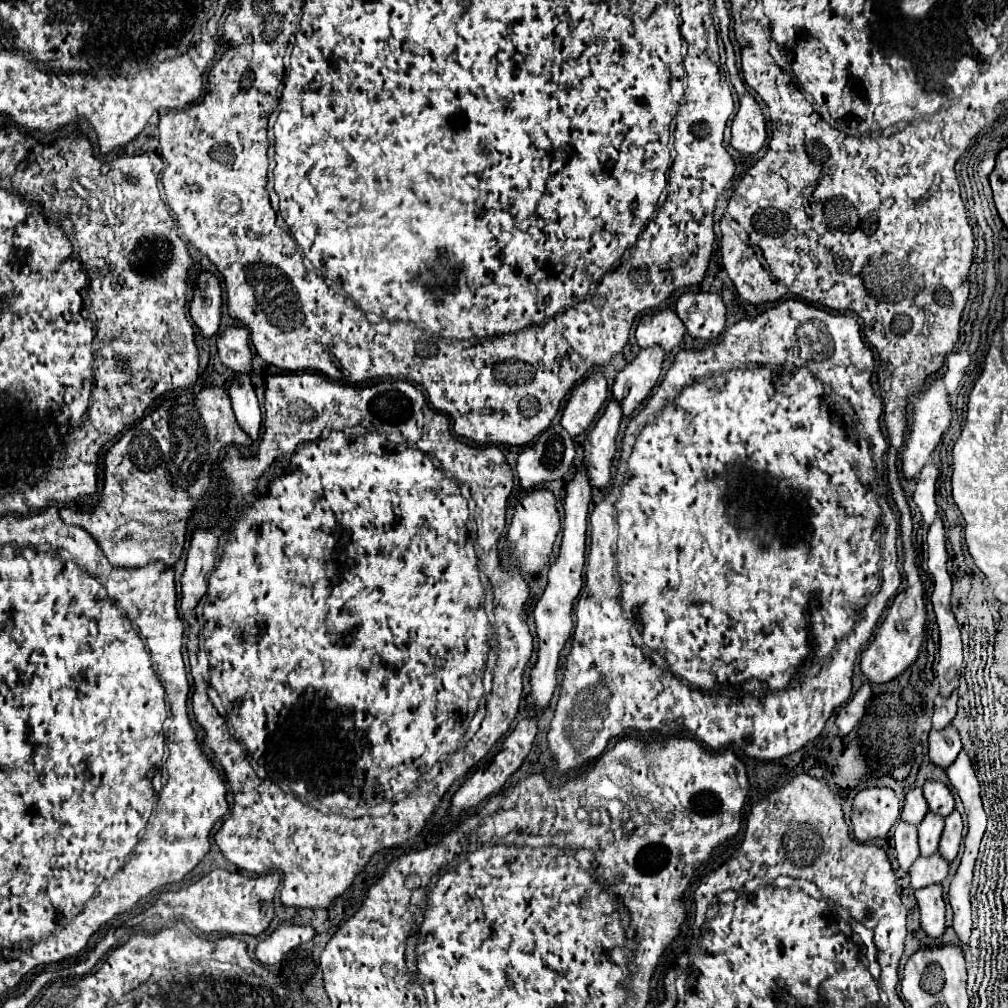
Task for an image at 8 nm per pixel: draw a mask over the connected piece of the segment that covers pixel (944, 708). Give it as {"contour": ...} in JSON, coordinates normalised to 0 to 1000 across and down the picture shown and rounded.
{"contour":[[[946,686],[940,693],[938,691],[929,691],[929,703],[927,703],[927,723],[937,723],[944,717],[944,713],[948,711],[948,695],[950,695],[950,688]]]}

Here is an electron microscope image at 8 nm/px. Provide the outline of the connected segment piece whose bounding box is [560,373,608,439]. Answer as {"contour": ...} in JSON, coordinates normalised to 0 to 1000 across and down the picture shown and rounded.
{"contour":[[[587,370],[567,388],[556,416],[556,422],[565,430],[567,436],[583,426],[591,410],[597,406],[601,394],[603,394],[603,382],[597,370]]]}

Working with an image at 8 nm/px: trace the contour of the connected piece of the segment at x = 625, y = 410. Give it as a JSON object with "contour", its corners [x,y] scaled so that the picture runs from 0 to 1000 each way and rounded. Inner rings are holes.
{"contour":[[[643,344],[633,350],[633,354],[621,362],[607,384],[607,396],[617,406],[617,416],[625,416],[637,398],[645,392],[647,384],[655,374],[659,358],[659,348],[655,344]]]}

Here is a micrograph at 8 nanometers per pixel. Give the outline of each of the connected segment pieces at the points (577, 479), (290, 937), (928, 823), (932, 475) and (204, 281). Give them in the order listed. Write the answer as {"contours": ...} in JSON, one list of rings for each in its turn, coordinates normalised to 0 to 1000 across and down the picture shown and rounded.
{"contours":[[[[575,463],[569,471],[569,475],[562,483],[562,497],[560,497],[560,531],[556,539],[556,549],[552,557],[546,561],[544,566],[544,580],[534,594],[530,602],[530,618],[532,618],[532,628],[534,628],[534,656],[528,664],[528,691],[530,699],[542,701],[548,693],[548,688],[552,684],[552,664],[554,664],[554,650],[563,636],[567,628],[567,598],[577,586],[577,563],[579,563],[579,537],[581,537],[581,525],[583,525],[583,501],[585,501],[585,481],[583,473],[579,469],[579,463]]],[[[278,914],[278,918],[256,936],[254,951],[260,957],[276,957],[288,941],[306,936],[310,930],[312,930],[312,922],[308,918]]],[[[921,807],[917,814],[911,818],[911,836],[913,836],[913,848],[923,850],[931,846],[931,834],[937,822],[937,811],[929,807]]],[[[927,459],[919,461],[913,471],[909,473],[909,487],[907,487],[907,499],[911,501],[915,509],[915,517],[919,521],[925,521],[925,517],[931,511],[929,503],[929,475],[931,475],[931,463]]],[[[198,271],[192,297],[188,301],[188,313],[202,336],[208,336],[216,330],[218,324],[218,305],[220,305],[220,289],[216,277],[210,271]]]]}

